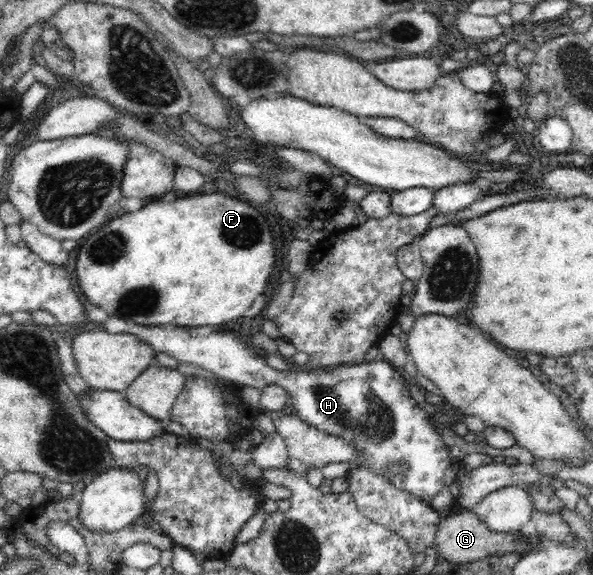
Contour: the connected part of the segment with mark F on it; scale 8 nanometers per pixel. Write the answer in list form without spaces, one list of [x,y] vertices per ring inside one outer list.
[[[203,192],[195,193],[197,196],[187,196],[171,202],[151,202],[143,205],[135,213],[127,213],[124,216],[111,220],[108,224],[103,224],[98,230],[89,234],[83,242],[83,246],[77,252],[77,266],[75,274],[79,279],[79,286],[83,290],[85,298],[91,304],[103,308],[108,316],[119,317],[137,324],[164,326],[173,325],[177,327],[191,326],[217,326],[225,324],[229,320],[235,320],[251,306],[253,300],[258,294],[263,294],[266,285],[271,278],[271,272],[275,266],[275,252],[273,252],[273,238],[271,238],[271,228],[265,222],[265,216],[255,210],[249,202],[236,198],[231,194]]]

